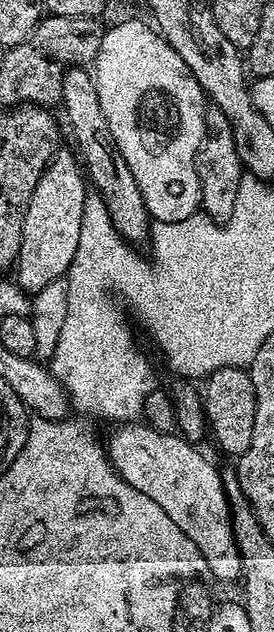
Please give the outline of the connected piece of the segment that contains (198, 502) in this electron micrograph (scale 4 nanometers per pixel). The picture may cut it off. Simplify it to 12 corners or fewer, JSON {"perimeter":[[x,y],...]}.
{"perimeter":[[124,424],[106,440],[128,485],[239,581],[219,467],[177,433]]}

